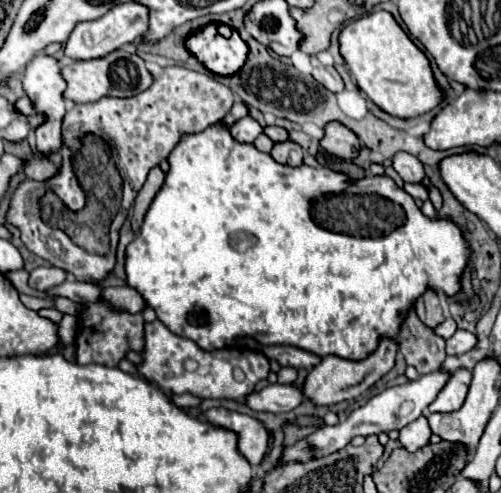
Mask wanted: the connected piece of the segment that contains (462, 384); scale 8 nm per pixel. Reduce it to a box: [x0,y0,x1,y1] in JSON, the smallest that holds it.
[429,368,471,412]

